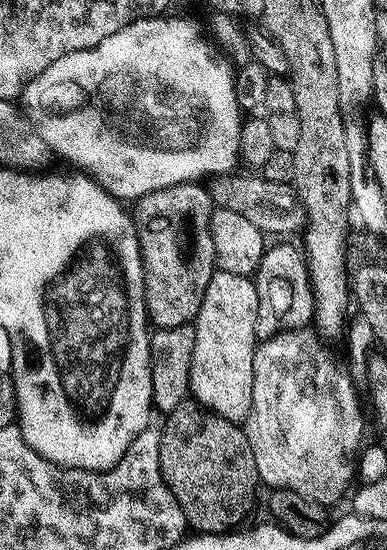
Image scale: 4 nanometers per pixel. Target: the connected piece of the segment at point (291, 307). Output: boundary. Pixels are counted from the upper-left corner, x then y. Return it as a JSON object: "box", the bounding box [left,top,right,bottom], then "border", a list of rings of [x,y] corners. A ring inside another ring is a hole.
{"box":[254,244,316,338],"border":[[[272,244],[265,248],[260,266],[254,274],[258,291],[257,338],[273,337],[275,333],[302,329],[313,324],[316,304],[314,303],[312,280],[308,274],[305,254],[297,246],[296,249],[292,245]]]}

